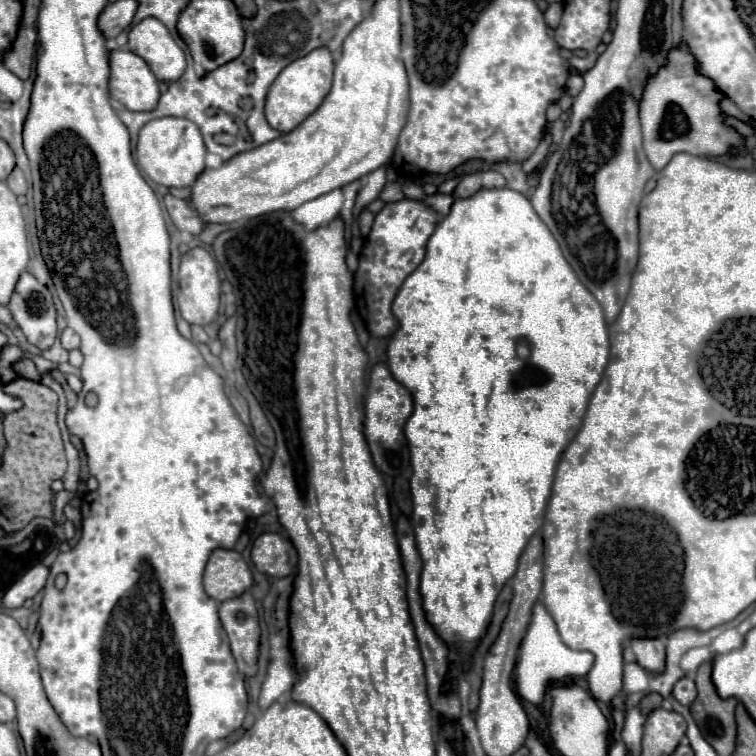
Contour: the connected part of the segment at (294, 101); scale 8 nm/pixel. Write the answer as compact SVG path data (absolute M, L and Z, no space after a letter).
M317 48L307 56L293 60L269 86L265 100L265 118L269 126L279 132L291 132L295 126L299 126L309 114L313 114L321 106L321 102L331 90L331 78L333 78L331 52L325 48Z

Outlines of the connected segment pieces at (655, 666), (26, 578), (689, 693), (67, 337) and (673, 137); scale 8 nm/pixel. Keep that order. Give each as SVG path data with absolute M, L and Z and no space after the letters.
M665 638L657 640L633 640L631 648L635 660L651 674L659 674L665 670Z
M35 564L33 568L29 568L3 596L3 606L7 608L17 608L23 606L23 602L27 598L33 598L47 582L49 578L49 568L45 564Z
M689 676L681 678L681 680L673 686L673 698L675 698L677 702L681 702L683 706L689 706L689 704L697 698L697 688L695 688L693 678L689 678Z
M65 328L63 334L61 334L61 344L65 350L73 350L73 348L79 348L79 336L71 330L71 328Z
M681 42L669 50L667 64L647 78L643 96L639 100L639 120L645 140L645 154L655 170L663 170L673 154L687 152L703 158L717 158L729 150L745 154L745 138L725 124L719 108L721 92L715 82L699 72L697 58Z

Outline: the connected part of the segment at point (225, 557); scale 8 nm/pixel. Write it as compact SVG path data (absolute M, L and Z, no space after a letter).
M215 548L211 552L203 574L203 588L213 600L223 602L235 598L251 584L251 570L239 552L225 548Z

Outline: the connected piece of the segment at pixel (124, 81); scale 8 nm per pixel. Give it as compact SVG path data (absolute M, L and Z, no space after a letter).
M113 50L109 52L109 64L111 64L111 76L109 76L109 94L113 100L121 102L127 110L153 110L159 100L159 82L145 64L143 58L139 58L133 52Z

